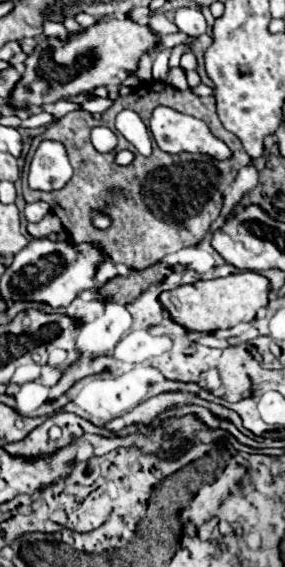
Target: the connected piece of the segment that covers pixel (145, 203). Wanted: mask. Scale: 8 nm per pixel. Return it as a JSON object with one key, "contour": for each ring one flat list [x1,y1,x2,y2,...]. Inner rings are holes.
{"contour":[[151,81,151,83,139,83,131,95,119,97,115,105,103,113,101,125,115,131,115,115,123,109,133,109,141,115,145,123,149,123,149,117,157,105,167,105,179,113,193,115,209,125,209,129,231,149,229,159,215,159,211,155,203,153,165,153,159,147,153,147,151,157,143,157,121,133,119,133,119,149,129,149,135,159,133,163,117,165,115,153,99,153,91,145,89,131,91,131,91,117,83,115,81,111,67,113,41,135,35,137,35,149,43,139,57,139,63,145,67,145,67,153,71,159,71,165,75,169,73,179,59,191,43,193,43,191,31,191,27,185,23,187,23,197,27,203,33,201,45,201,49,203,51,211,61,219,65,231,77,241,77,243,91,243,99,247,115,265,123,263,131,269,145,269,161,261,165,255,175,253,183,247,197,245,209,231,211,223,219,217,221,203,223,203,223,189,235,179,237,171,251,163,251,157,243,149,240,140,233,133,227,131,217,113,215,113,215,97,197,97,191,91,179,91,163,81],[185,207,181,215,173,215,173,209],[91,211,107,211,113,219,111,227,97,229,91,223]]}

